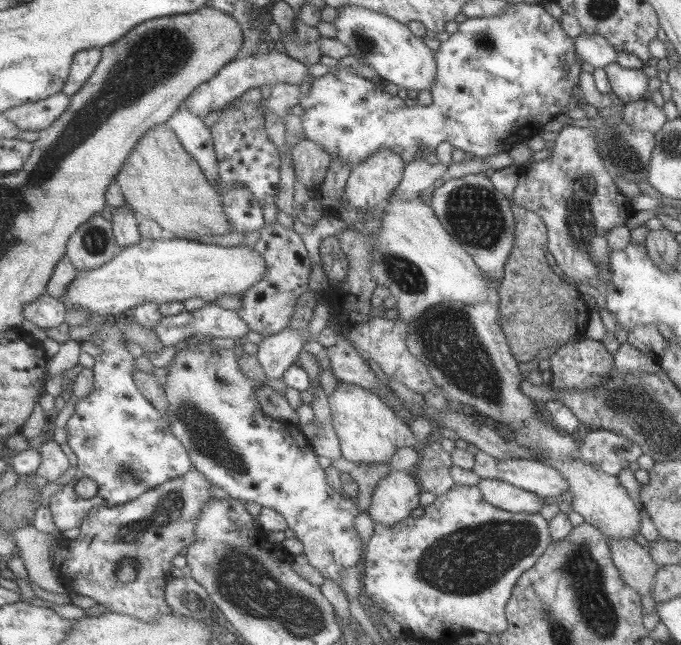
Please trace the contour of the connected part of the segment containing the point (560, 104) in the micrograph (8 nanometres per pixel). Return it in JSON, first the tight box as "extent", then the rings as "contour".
{"extent":[300,2,580,168],"contour":[[[525,2],[510,3],[499,16],[466,18],[465,21],[458,24],[455,33],[449,34],[447,40],[440,42],[439,48],[437,51],[434,51],[434,59],[436,60],[438,72],[436,82],[434,82],[432,90],[429,90],[432,96],[430,105],[421,106],[416,104],[414,107],[407,106],[403,98],[388,94],[383,90],[380,83],[375,84],[375,82],[371,82],[371,80],[368,80],[365,76],[361,76],[357,70],[349,67],[332,67],[326,75],[315,78],[312,81],[309,93],[302,97],[300,106],[304,111],[302,119],[303,132],[307,139],[320,144],[326,152],[331,154],[333,160],[342,160],[346,162],[346,166],[352,166],[352,168],[357,168],[367,158],[386,148],[402,156],[406,164],[411,164],[414,160],[424,159],[427,154],[431,154],[431,152],[435,150],[435,146],[437,146],[439,142],[443,142],[443,140],[449,142],[453,148],[469,152],[469,154],[473,154],[473,156],[478,159],[497,154],[497,152],[508,152],[512,146],[525,143],[532,135],[538,134],[545,122],[549,122],[549,120],[552,120],[556,115],[560,114],[561,109],[569,102],[571,90],[579,80],[580,66],[577,64],[577,61],[575,61],[574,53],[573,39],[569,38],[569,36],[563,32],[559,21],[553,18],[551,14],[548,14],[542,5],[527,4]]]}

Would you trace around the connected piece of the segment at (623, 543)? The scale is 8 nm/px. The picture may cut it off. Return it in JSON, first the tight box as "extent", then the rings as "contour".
{"extent":[607,537,658,596],"contour":[[[607,537],[607,540],[612,563],[619,571],[625,586],[632,588],[640,596],[648,594],[658,564],[631,538]]]}

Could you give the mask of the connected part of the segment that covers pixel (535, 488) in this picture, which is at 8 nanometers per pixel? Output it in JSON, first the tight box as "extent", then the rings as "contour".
{"extent":[474,452,568,501],"contour":[[[484,452],[474,454],[475,475],[480,479],[497,479],[512,484],[548,501],[568,490],[568,482],[555,468],[535,459],[497,460]]]}

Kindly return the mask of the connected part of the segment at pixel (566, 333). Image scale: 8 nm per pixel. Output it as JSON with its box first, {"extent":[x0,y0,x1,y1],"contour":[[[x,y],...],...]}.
{"extent":[487,165,589,362],"contour":[[[509,165],[501,169],[491,171],[487,175],[490,184],[497,193],[501,193],[509,202],[509,211],[513,213],[513,248],[507,256],[507,262],[503,266],[503,276],[498,288],[494,291],[498,301],[499,327],[501,333],[505,335],[505,341],[509,345],[509,350],[517,362],[529,362],[541,348],[550,346],[553,348],[556,344],[570,343],[570,339],[575,341],[583,338],[585,326],[587,326],[589,308],[581,298],[581,290],[570,281],[563,281],[556,276],[549,264],[545,260],[548,241],[546,238],[546,227],[542,224],[540,217],[525,208],[515,206],[510,202],[511,194],[515,189],[519,167]]]}

